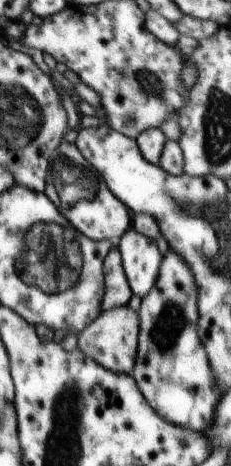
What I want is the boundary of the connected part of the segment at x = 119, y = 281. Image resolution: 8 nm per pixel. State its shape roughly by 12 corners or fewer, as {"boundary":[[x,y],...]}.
{"boundary":[[118,247],[104,258],[101,310],[128,306],[129,286]]}

